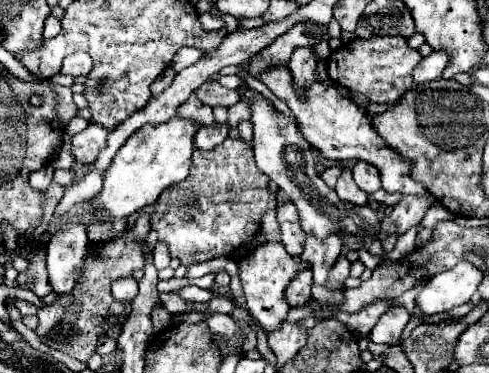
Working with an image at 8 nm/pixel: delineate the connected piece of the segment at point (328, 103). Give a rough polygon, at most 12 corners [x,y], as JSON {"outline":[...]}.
{"outline":[[288,65],[262,81],[328,159],[376,165],[388,193],[428,195],[410,165],[334,85],[292,89]]}

